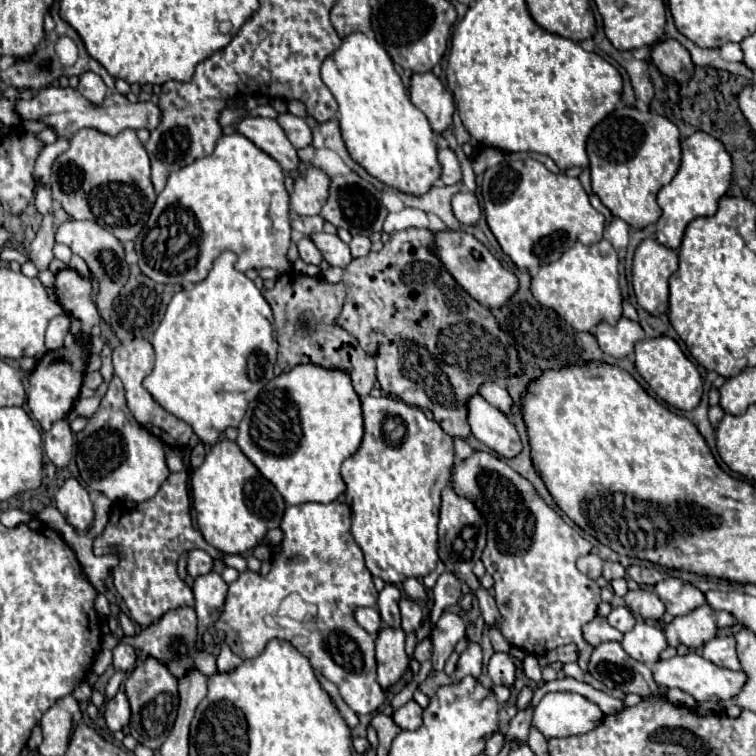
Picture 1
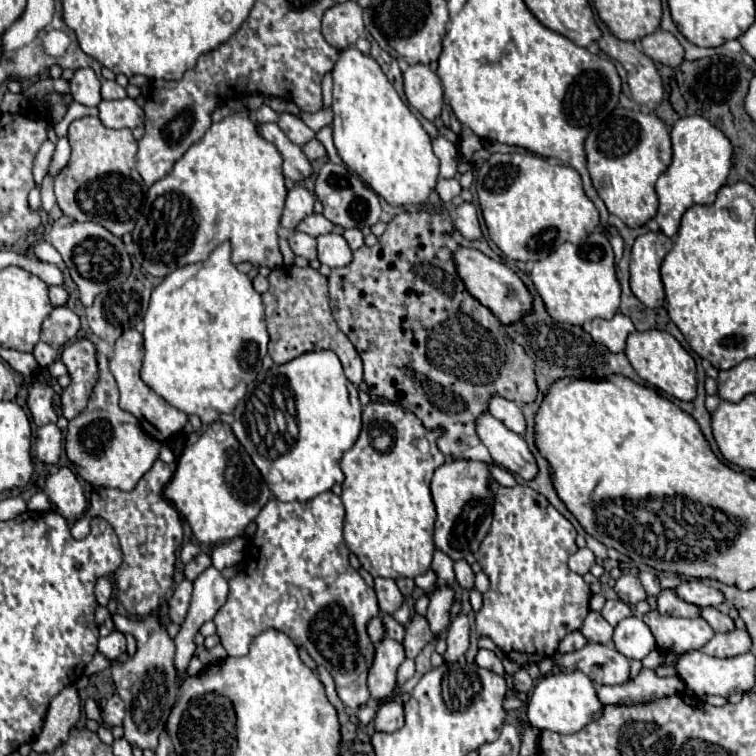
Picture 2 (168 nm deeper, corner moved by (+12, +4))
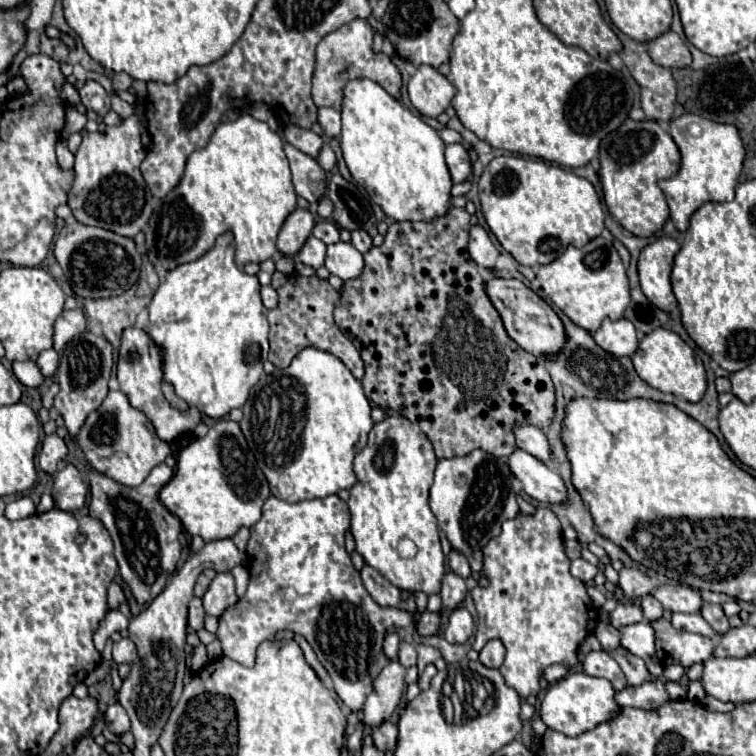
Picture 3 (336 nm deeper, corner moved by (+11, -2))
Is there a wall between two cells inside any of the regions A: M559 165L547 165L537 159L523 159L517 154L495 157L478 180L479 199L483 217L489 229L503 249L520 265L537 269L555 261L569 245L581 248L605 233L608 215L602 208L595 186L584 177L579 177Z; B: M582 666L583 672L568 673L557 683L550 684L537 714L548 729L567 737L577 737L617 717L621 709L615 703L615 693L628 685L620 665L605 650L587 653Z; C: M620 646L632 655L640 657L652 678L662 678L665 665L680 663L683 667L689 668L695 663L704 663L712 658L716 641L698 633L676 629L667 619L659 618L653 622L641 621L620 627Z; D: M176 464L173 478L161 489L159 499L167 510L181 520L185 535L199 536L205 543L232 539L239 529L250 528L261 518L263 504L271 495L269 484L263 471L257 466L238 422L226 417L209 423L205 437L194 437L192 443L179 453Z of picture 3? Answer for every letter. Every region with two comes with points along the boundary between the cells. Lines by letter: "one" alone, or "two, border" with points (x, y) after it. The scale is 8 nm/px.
A: one
B: two, border (583, 672), (605, 678), (616, 691)
C: two, border (650, 622), (649, 624), (655, 638), (655, 656), (664, 665)
D: one

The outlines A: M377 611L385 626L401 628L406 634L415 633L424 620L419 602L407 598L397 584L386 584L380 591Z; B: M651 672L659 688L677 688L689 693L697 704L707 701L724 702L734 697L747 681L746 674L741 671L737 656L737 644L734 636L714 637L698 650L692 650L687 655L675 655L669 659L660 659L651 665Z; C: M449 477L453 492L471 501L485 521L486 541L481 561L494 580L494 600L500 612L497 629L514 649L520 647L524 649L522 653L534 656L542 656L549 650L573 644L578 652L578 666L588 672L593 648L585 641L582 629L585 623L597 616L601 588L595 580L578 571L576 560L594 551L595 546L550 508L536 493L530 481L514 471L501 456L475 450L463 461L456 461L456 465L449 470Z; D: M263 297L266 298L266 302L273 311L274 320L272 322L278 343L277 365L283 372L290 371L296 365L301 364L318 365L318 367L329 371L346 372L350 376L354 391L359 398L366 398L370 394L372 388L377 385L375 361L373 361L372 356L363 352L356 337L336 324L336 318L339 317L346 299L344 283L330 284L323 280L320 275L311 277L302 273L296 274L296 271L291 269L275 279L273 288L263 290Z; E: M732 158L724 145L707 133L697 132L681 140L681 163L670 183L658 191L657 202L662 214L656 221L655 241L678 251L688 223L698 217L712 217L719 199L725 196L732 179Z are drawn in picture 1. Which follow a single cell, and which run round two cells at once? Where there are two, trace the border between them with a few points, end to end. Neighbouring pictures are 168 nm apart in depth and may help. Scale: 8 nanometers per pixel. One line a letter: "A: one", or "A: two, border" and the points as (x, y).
A: two, border (404, 595), (398, 604), (401, 627)
B: two, border (699, 650), (705, 658), (719, 666), (740, 670)
C: one
D: one
E: one

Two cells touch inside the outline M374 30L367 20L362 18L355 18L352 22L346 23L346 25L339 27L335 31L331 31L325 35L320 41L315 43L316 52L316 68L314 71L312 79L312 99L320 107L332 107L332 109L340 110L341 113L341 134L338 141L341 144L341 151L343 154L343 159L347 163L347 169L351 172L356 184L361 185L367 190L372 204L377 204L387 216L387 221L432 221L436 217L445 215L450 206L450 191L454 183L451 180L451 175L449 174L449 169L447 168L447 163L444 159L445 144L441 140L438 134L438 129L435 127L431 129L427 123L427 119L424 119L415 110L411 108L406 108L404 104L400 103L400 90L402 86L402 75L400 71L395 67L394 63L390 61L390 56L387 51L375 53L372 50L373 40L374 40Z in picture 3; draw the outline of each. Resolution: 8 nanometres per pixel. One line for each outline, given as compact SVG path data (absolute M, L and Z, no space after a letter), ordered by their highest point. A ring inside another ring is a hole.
M355 18L315 43L316 68L312 79L312 99L318 108L332 107L332 109L341 110L343 88L347 80L360 77L379 83L387 93L400 100L402 75L390 61L387 51L373 52L374 32L367 20Z
M366 77L347 80L343 88L341 106L341 144L343 159L356 184L367 190L372 204L377 204L387 216L387 221L432 221L445 215L450 206L450 191L454 183L451 180L444 159L445 144L438 129L431 129L415 110L406 108L400 100L387 93L379 83Z

